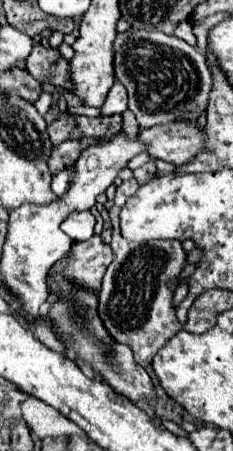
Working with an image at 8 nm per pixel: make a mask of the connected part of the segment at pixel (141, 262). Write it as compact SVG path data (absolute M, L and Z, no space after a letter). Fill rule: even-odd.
M135 179L123 181L115 193L115 205L109 211L113 225L113 241L111 249L115 259L107 267L103 277L103 287L99 291L99 317L109 331L109 335L131 347L135 363L141 367L151 365L155 353L183 327L175 317L173 293L167 287L171 277L177 277L185 267L185 251L179 241L149 241L149 243L133 243L121 237L119 233L119 211L125 205L127 197L131 197L139 189Z

